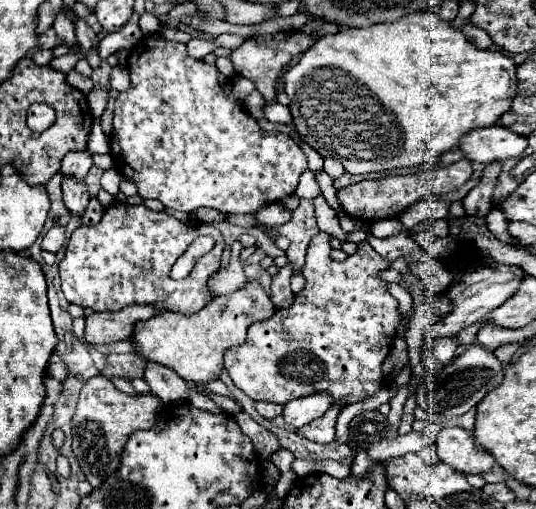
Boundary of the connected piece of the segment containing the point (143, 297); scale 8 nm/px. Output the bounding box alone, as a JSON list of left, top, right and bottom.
[59,203,223,313]

